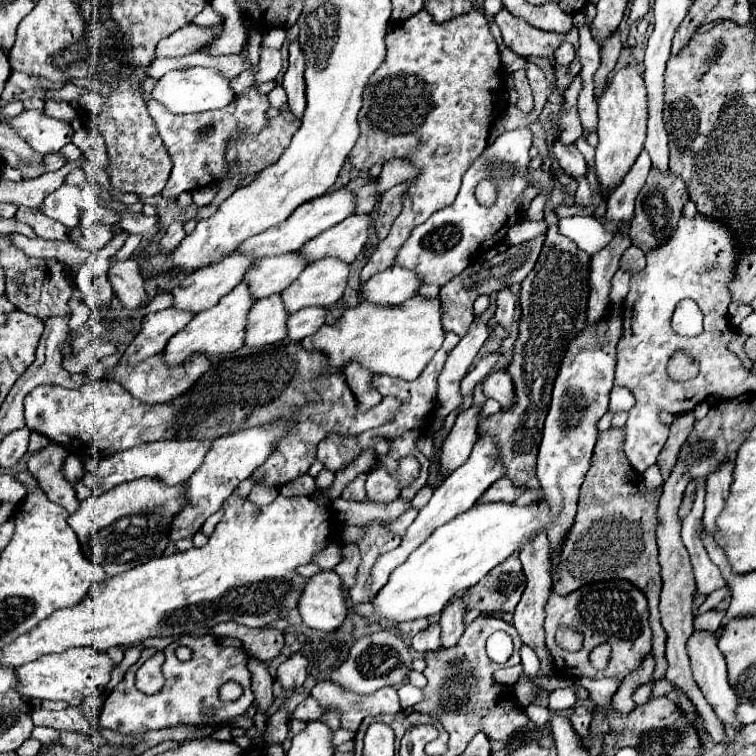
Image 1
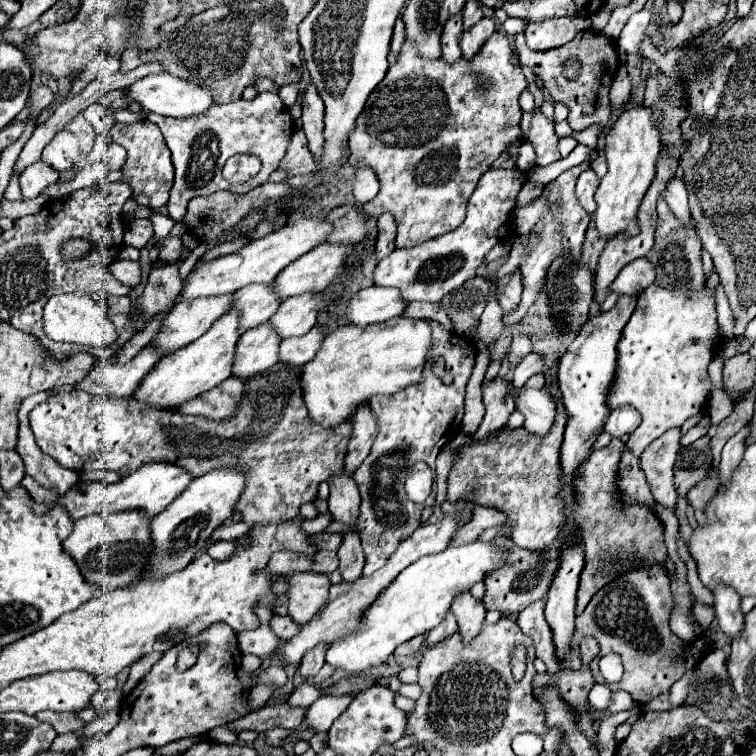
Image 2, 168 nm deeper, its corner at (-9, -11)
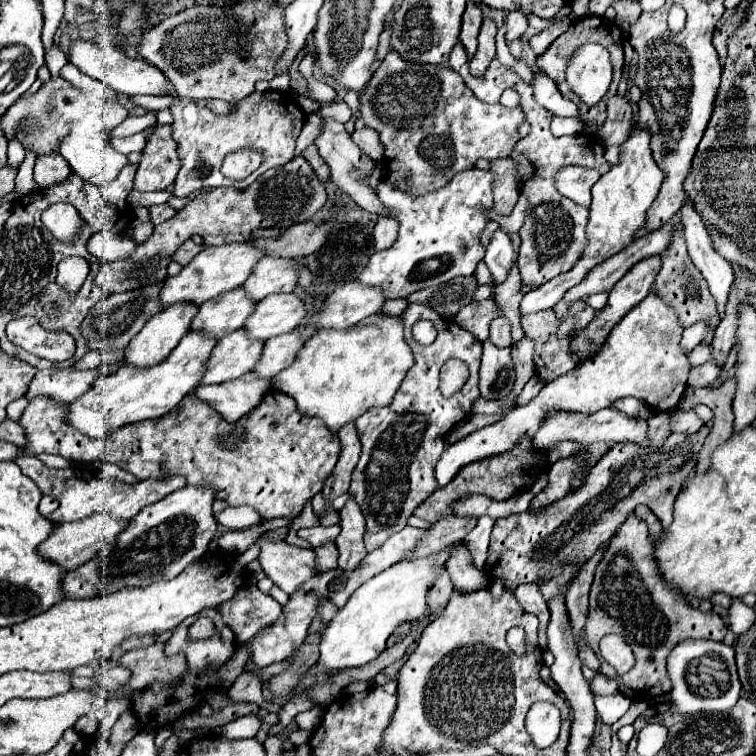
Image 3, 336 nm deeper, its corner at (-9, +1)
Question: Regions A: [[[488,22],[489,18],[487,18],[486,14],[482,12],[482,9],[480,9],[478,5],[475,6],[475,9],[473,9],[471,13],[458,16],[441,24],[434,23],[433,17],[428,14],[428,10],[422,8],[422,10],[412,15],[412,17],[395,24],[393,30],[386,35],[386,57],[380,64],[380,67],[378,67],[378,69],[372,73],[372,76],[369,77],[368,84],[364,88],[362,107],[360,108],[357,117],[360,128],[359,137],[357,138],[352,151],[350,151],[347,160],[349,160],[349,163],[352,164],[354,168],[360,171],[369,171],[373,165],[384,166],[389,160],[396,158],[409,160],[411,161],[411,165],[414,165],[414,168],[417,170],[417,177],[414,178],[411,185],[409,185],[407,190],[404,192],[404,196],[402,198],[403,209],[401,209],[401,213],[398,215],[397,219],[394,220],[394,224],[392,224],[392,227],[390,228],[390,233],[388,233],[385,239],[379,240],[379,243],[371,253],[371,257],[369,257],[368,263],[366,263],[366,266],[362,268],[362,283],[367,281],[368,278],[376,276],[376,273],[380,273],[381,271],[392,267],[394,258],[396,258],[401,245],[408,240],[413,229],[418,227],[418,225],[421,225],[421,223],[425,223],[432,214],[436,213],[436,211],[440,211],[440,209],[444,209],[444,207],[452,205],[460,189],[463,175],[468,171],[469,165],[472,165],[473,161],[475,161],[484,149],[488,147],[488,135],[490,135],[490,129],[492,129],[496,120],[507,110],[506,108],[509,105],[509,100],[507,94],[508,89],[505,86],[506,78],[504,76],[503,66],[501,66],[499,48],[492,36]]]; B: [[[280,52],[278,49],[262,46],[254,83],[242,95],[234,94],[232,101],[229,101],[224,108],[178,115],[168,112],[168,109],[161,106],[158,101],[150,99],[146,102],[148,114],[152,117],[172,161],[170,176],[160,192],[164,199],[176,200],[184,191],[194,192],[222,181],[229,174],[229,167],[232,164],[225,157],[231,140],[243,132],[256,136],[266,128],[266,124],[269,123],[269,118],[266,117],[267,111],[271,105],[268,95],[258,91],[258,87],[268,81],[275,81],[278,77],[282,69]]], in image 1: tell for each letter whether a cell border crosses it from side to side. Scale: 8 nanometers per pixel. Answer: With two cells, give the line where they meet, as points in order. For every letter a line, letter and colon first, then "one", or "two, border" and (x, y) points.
A: one
B: one

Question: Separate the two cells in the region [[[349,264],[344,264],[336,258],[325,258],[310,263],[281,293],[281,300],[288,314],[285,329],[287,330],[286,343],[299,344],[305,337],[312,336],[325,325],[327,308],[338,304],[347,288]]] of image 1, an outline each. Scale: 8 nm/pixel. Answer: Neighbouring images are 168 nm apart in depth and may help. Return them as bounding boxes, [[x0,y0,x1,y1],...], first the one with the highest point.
[[281,258,349,316],[286,307,325,344]]

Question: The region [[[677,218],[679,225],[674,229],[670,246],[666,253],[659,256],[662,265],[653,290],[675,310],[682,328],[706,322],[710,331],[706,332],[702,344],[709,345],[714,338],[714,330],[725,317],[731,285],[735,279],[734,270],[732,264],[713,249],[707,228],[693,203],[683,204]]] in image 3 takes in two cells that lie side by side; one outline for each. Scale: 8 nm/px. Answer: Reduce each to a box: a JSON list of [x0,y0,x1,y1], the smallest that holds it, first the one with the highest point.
[[677,202,735,319],[653,225,722,345]]

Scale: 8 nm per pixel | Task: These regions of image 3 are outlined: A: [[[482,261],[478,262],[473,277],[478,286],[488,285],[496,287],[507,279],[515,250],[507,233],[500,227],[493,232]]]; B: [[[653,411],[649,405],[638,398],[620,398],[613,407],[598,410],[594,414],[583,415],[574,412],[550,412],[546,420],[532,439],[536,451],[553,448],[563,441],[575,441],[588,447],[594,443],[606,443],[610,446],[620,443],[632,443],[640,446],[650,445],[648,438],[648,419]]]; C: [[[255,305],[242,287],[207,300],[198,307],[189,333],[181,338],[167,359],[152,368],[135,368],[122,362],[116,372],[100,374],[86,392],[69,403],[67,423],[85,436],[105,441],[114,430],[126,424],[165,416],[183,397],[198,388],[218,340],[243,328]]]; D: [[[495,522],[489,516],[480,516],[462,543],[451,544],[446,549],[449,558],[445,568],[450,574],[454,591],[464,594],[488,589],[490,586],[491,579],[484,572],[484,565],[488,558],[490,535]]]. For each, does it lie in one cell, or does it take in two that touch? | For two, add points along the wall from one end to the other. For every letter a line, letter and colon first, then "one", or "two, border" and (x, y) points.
A: two, border (481, 261), (493, 276), (496, 284)
B: two, border (613, 407), (632, 417), (637, 416), (647, 420)
C: two, border (190, 331), (201, 332), (208, 337), (213, 337), (217, 341)
D: two, border (462, 542), (471, 554), (473, 563), (483, 571)

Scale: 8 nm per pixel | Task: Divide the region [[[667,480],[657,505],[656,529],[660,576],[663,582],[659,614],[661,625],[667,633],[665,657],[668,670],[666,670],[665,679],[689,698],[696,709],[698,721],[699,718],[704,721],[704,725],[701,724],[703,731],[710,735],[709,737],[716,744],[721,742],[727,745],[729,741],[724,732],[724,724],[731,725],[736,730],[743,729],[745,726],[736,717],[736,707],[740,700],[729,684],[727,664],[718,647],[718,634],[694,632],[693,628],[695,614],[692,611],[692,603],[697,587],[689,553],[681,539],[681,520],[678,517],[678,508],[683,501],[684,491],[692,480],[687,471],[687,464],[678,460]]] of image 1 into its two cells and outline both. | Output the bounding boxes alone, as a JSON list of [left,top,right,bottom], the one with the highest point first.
[[656,460,729,745],[686,632,744,730]]

